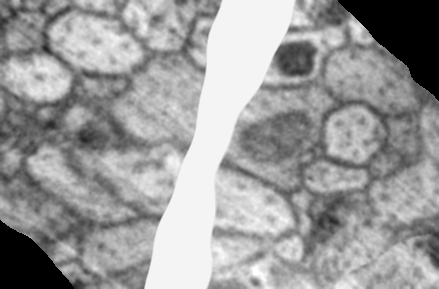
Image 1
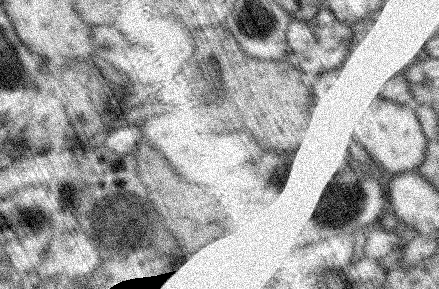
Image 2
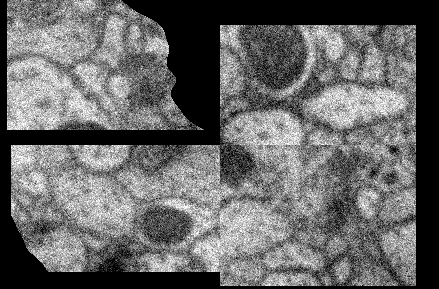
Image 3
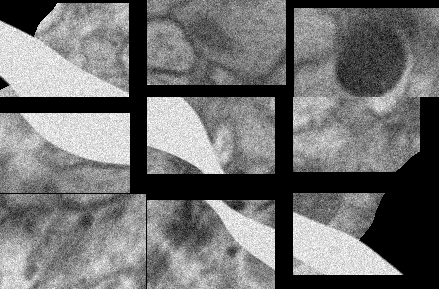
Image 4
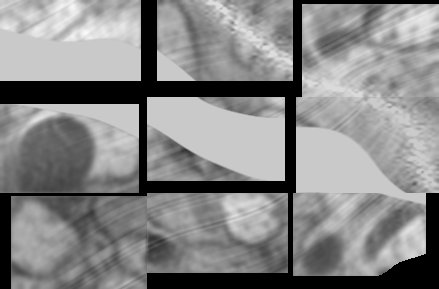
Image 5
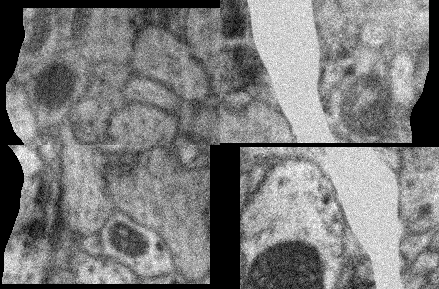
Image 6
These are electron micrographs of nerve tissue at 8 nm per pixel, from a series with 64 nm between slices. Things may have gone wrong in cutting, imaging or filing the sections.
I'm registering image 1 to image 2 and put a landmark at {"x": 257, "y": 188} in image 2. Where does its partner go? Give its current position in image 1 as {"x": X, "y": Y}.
{"x": 124, "y": 169}

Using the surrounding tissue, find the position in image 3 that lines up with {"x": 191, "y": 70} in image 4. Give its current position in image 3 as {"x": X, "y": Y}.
{"x": 316, "y": 273}

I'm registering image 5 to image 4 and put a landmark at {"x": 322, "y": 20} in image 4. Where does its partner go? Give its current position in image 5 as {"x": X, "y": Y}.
{"x": 104, "y": 210}

